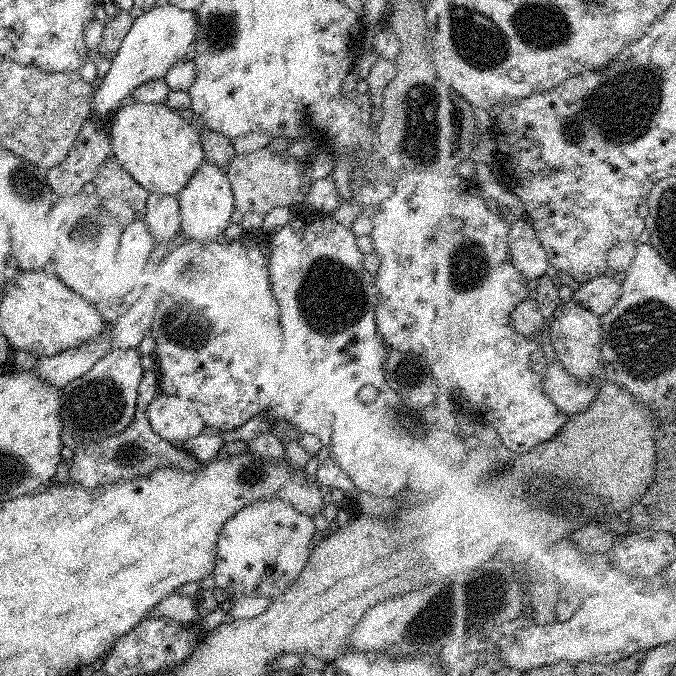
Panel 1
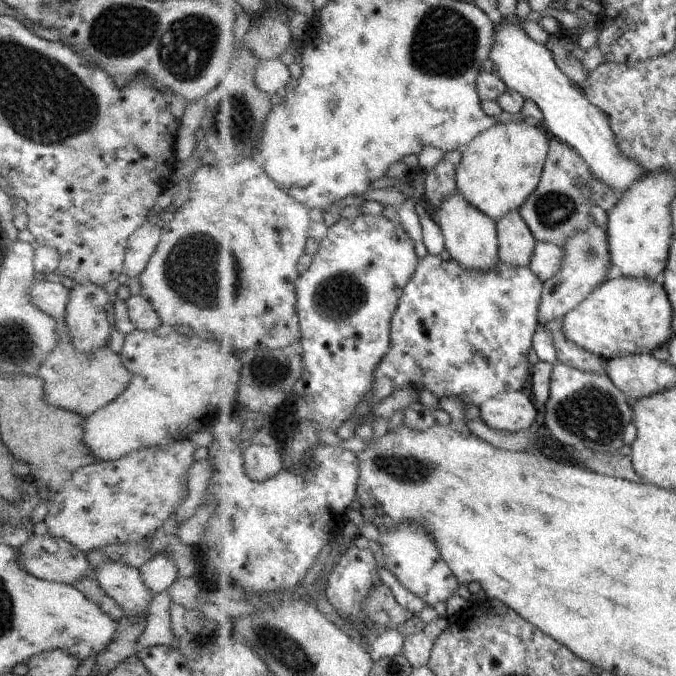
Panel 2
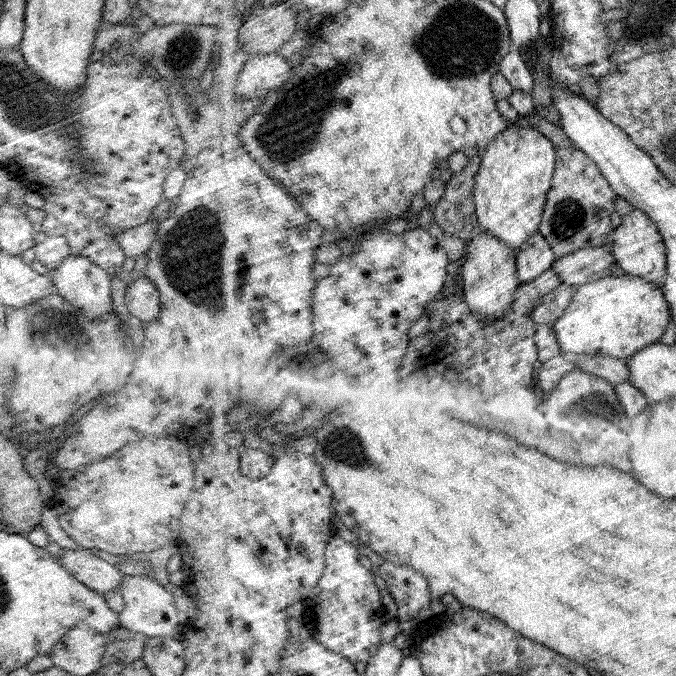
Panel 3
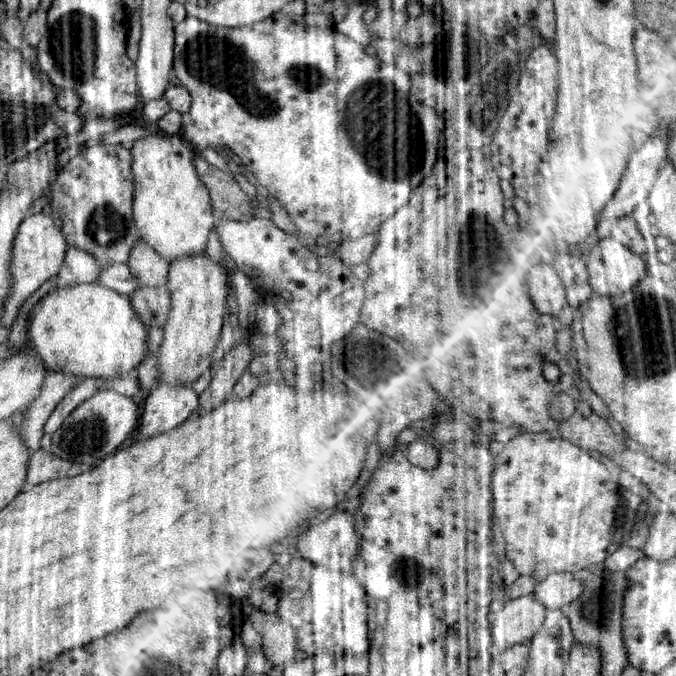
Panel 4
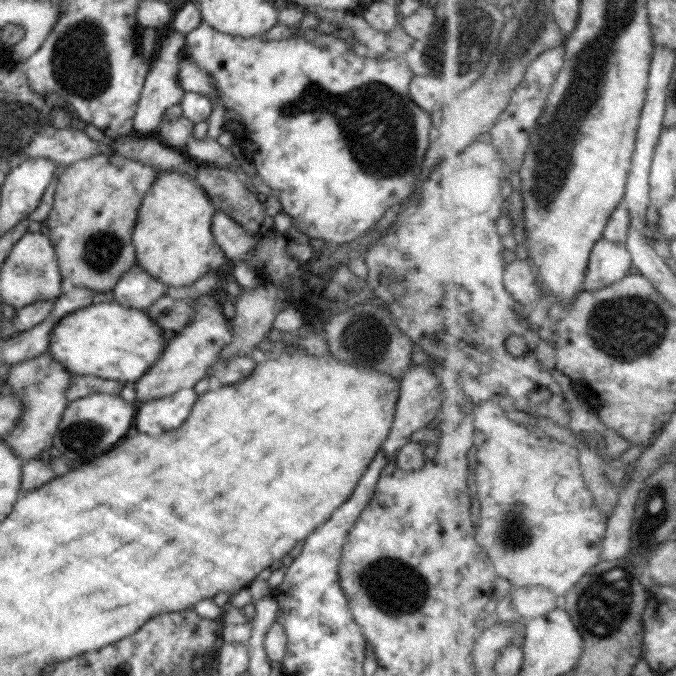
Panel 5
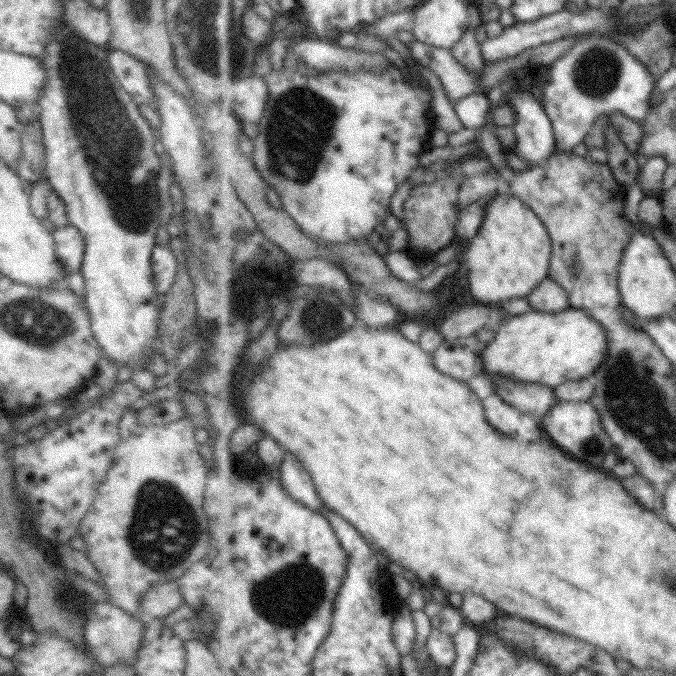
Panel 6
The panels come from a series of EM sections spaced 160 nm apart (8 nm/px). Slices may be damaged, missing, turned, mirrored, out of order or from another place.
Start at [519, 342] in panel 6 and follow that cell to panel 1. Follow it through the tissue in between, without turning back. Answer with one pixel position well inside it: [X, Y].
[37, 314]

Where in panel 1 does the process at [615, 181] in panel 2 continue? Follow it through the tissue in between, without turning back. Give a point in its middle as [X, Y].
[158, 38]

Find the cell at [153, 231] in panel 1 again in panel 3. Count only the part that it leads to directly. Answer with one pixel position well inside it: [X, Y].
[534, 258]

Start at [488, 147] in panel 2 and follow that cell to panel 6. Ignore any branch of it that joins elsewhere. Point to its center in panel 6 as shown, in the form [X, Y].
[510, 256]

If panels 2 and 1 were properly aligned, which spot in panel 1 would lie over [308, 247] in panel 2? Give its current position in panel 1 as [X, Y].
[360, 243]

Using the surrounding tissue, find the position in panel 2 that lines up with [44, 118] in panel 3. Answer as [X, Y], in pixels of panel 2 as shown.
[42, 105]

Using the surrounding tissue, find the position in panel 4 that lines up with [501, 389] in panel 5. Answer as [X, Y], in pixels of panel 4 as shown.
[521, 396]

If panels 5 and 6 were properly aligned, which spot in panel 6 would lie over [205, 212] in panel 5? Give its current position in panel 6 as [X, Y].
[470, 212]

